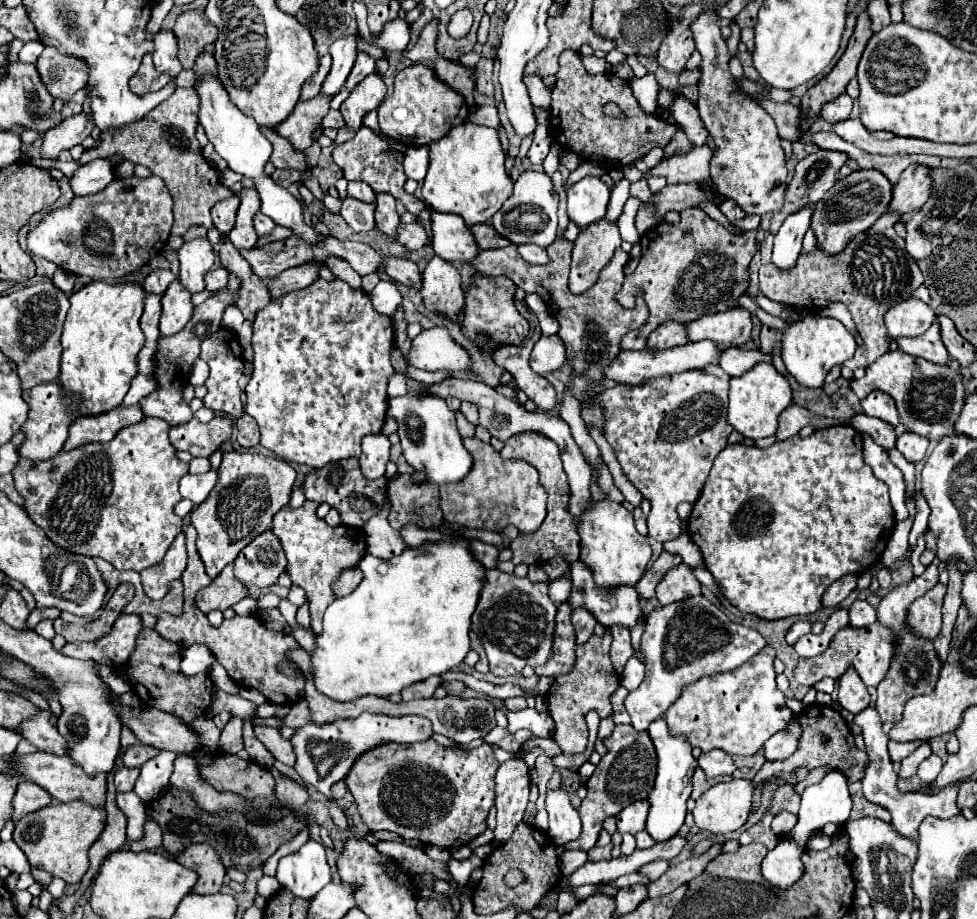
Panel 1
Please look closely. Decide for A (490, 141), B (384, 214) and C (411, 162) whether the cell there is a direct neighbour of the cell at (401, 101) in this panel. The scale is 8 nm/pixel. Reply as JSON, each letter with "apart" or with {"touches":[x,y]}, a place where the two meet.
{"A":{"touches":[449,131]},"B":"apart","C":{"touches":[417,145]}}

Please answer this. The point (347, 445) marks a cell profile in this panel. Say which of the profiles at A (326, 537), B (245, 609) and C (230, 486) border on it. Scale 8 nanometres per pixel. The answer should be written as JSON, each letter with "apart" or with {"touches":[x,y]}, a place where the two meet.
{"A":"apart","B":"apart","C":{"touches":[280,458]}}

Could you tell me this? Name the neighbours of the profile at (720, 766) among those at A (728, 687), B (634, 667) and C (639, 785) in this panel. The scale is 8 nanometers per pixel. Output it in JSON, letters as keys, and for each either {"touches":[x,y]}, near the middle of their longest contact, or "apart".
{"A":{"touches":[720,749]},"B":"apart","C":"apart"}

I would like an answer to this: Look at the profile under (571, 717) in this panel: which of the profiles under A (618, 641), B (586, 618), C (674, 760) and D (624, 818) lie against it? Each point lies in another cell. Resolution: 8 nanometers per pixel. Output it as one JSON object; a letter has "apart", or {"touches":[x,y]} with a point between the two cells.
{"A":{"touches":[609,652]},"B":{"touches":[587,640]},"C":"apart","D":"apart"}

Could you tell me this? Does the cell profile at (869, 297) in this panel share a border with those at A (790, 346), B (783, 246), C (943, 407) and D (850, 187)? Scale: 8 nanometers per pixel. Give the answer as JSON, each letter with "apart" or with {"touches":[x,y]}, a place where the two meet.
{"A":{"touches":[852,355]},"B":{"touches":[784,269]},"C":{"touches":[876,359]},"D":{"touches":[849,240]}}

